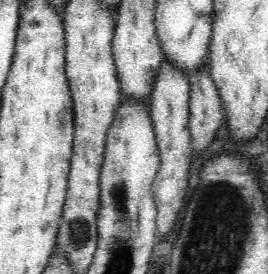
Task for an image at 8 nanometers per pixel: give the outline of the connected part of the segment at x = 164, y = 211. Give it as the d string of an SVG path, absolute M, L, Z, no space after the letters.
M162 58L156 84L150 100L150 119L159 151L160 165L151 191L156 203L156 231L158 242L165 242L177 230L179 211L184 209L185 196L191 170L192 140L188 127L190 113L190 81L186 74L172 62Z

